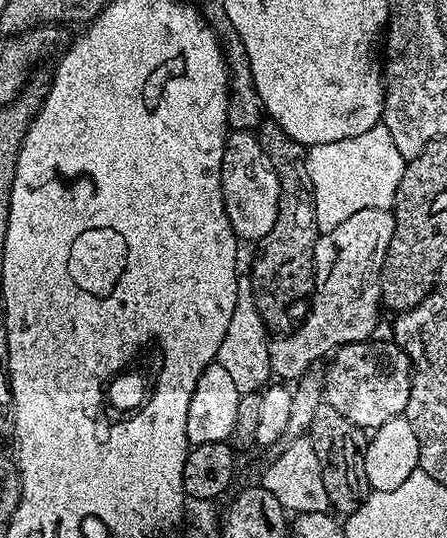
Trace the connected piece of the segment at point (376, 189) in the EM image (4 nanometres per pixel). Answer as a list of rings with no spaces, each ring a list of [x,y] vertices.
[[[384,122],[371,126],[367,134],[343,138],[343,142],[312,145],[305,165],[311,174],[318,233],[335,230],[339,222],[347,222],[347,218],[359,214],[359,210],[392,209],[406,163]]]

